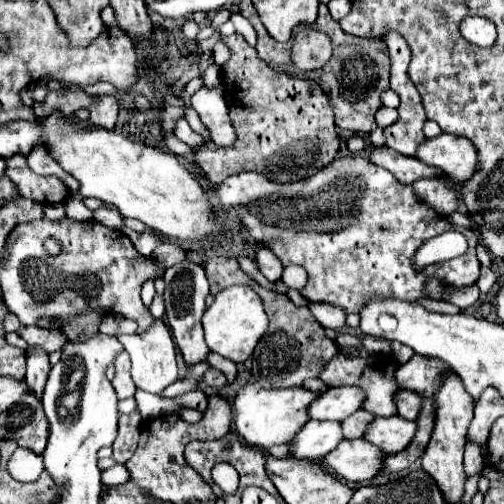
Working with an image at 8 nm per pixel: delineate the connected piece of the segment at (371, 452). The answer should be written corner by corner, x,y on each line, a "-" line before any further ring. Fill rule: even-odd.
344,439
336,449
322,457
322,465
328,467
338,479
356,483
376,477
378,469
382,467
382,457
384,453
374,449
374,445
368,441

